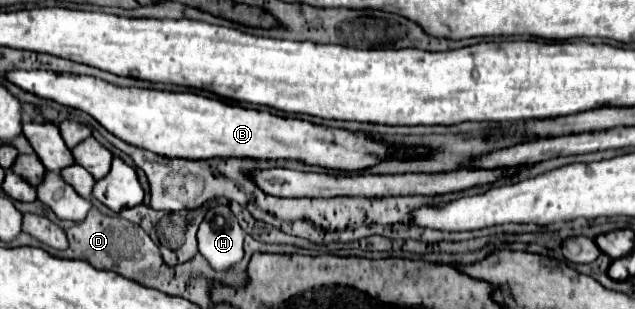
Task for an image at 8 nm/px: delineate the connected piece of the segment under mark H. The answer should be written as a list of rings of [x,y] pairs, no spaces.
[[[216,206],[206,212],[198,230],[198,250],[218,272],[228,272],[244,258],[246,232],[228,206]]]

